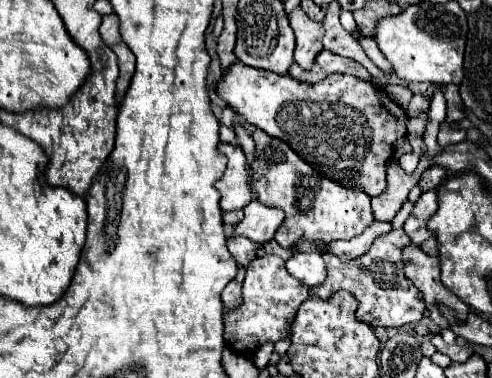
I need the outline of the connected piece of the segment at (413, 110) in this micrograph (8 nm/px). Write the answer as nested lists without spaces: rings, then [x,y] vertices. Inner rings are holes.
[[[414,95],[412,97],[412,101],[410,101],[410,107],[408,107],[408,115],[416,115],[418,111],[424,111],[426,107],[428,107],[428,103],[430,103],[430,99],[428,97],[422,97],[422,95]]]

